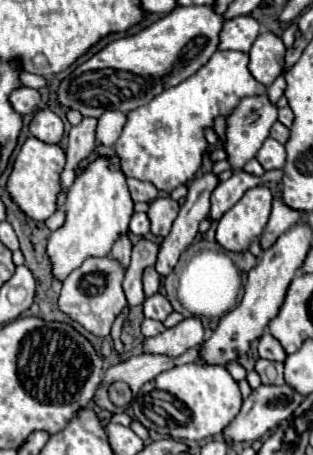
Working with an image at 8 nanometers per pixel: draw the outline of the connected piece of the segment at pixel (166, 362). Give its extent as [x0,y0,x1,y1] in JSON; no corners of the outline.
[96,355,182,409]

